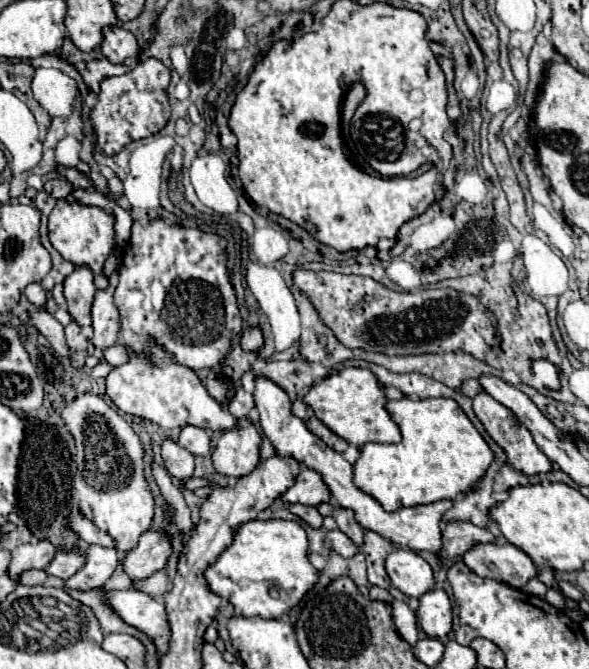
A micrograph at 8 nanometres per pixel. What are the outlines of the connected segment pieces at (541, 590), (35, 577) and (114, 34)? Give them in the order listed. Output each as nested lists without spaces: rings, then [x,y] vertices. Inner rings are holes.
[[[533,578],[526,584],[523,590],[527,594],[532,594],[533,596],[540,596],[540,598],[544,598],[544,594],[546,594],[546,590],[548,590],[548,588],[546,588],[546,584],[542,584],[540,580]]]
[[[28,570],[20,576],[20,584],[26,584],[26,586],[42,586],[46,580],[46,572],[44,570]]]
[[[106,26],[102,30],[102,54],[112,62],[112,64],[122,64],[126,58],[138,56],[138,42],[136,36],[120,26]]]

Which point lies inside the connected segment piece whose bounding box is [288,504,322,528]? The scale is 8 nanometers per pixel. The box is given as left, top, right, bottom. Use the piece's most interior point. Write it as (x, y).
(309, 514)

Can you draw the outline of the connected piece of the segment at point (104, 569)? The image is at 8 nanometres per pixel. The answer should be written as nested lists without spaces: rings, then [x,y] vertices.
[[[92,544],[86,552],[84,566],[72,578],[66,580],[66,586],[74,590],[102,588],[106,580],[112,576],[116,566],[118,566],[118,558],[114,548],[102,548]]]

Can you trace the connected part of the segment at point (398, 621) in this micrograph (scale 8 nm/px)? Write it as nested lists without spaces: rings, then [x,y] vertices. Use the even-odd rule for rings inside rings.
[[[394,600],[392,602],[394,608],[394,626],[398,630],[398,634],[410,644],[414,646],[418,640],[418,626],[416,626],[416,614],[408,608],[406,602]]]

